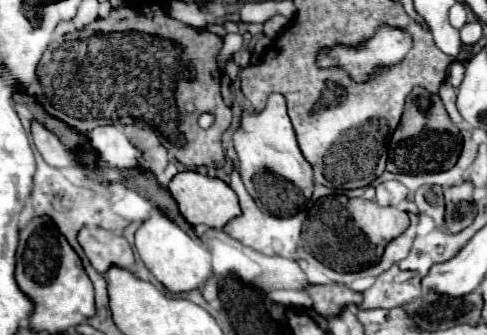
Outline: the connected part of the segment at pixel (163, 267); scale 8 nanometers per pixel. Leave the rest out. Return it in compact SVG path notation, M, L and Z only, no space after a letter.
M153 209L151 217L135 233L135 247L137 247L139 257L143 259L145 267L171 293L183 293L183 291L199 289L199 287L203 287L205 281L209 281L213 277L211 253L197 239L193 239L185 231L181 231L159 209Z

